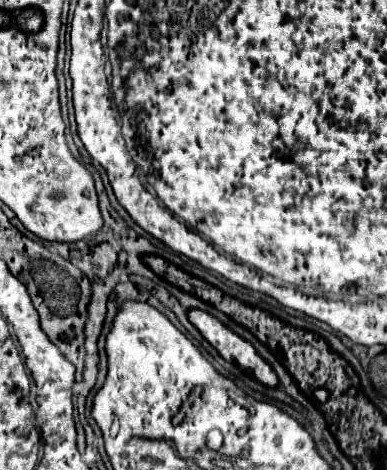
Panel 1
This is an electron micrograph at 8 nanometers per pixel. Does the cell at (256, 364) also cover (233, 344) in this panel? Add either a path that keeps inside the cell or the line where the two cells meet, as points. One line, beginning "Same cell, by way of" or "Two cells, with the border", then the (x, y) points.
Same cell, by way of (246, 352)

